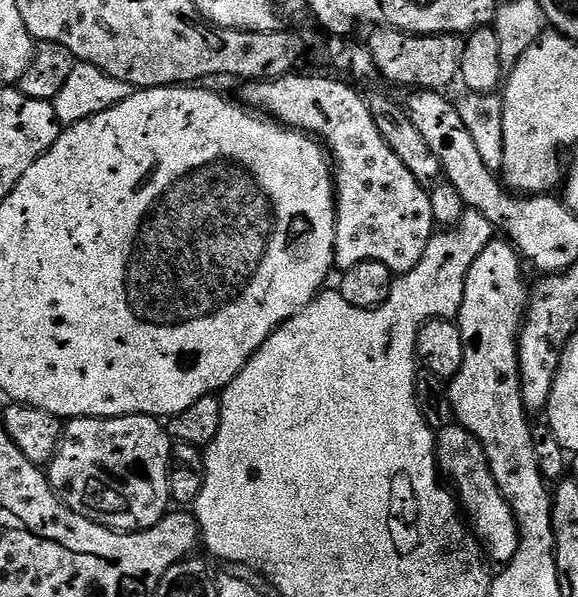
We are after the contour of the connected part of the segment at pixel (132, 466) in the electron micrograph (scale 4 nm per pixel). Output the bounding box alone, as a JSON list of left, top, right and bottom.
[46,416,173,532]

